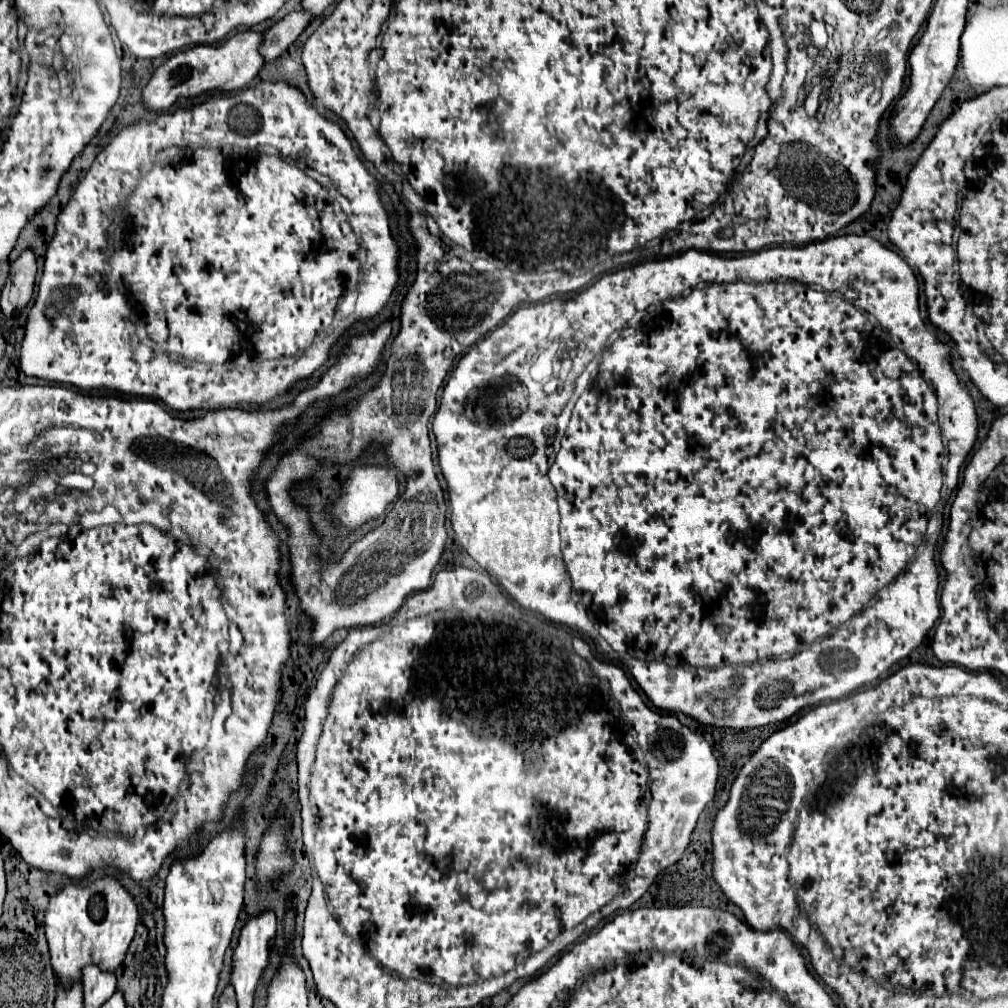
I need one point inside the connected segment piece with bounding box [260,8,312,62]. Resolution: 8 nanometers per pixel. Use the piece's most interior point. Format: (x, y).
(284, 32)

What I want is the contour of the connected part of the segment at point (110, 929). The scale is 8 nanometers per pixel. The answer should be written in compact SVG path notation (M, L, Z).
M114 878L94 880L88 886L68 884L46 910L44 926L50 944L50 956L58 984L70 988L82 982L82 970L88 964L100 966L102 972L114 974L128 952L138 924L138 912L132 896Z

